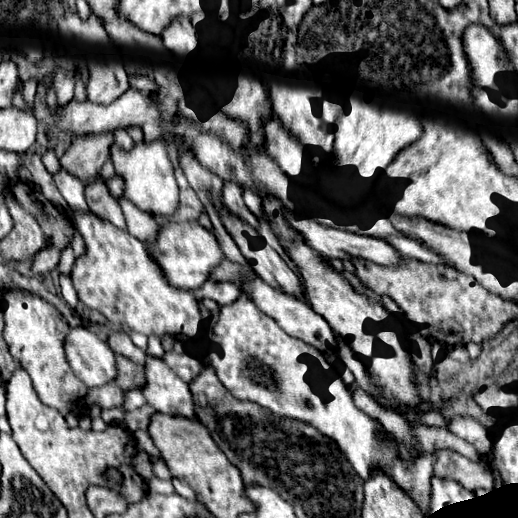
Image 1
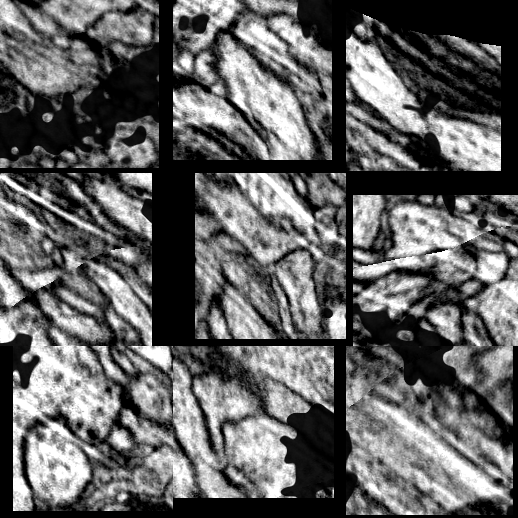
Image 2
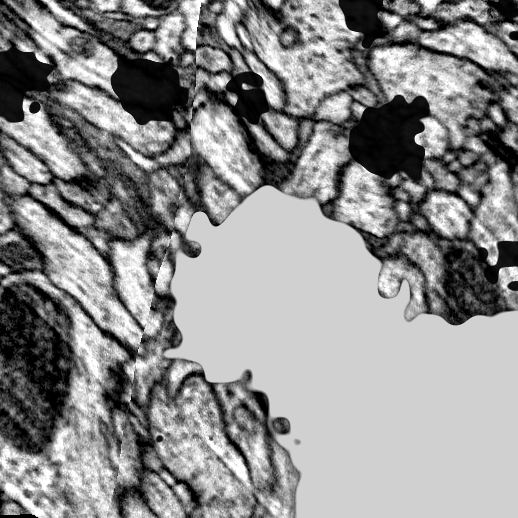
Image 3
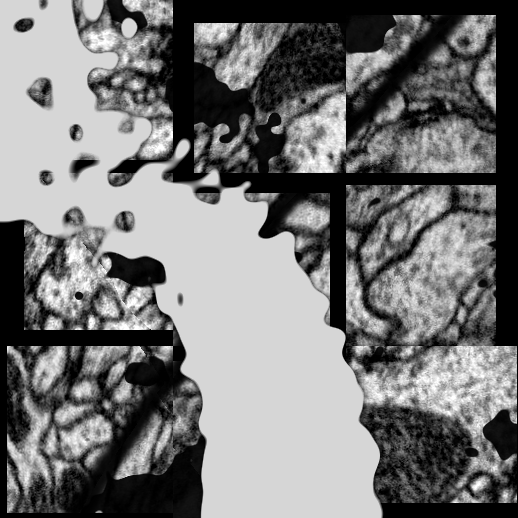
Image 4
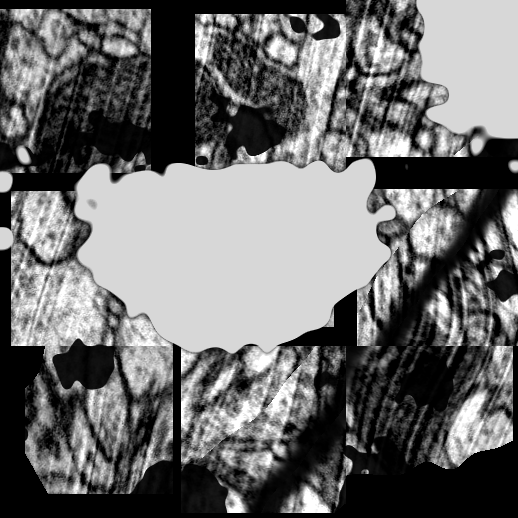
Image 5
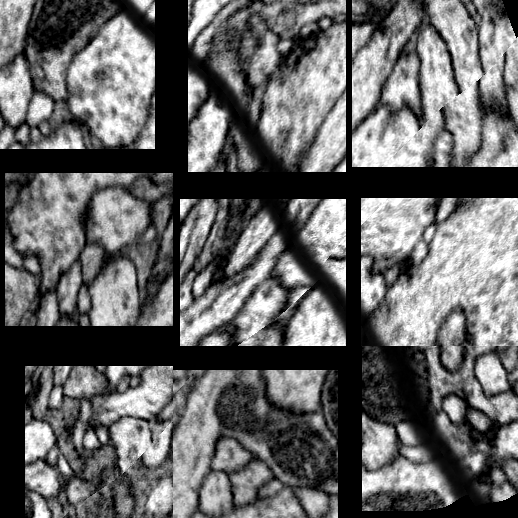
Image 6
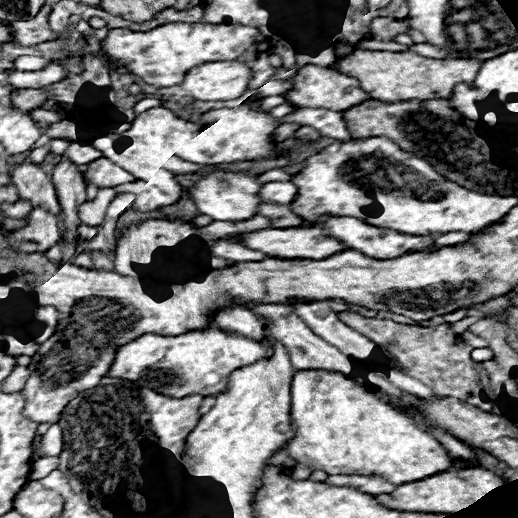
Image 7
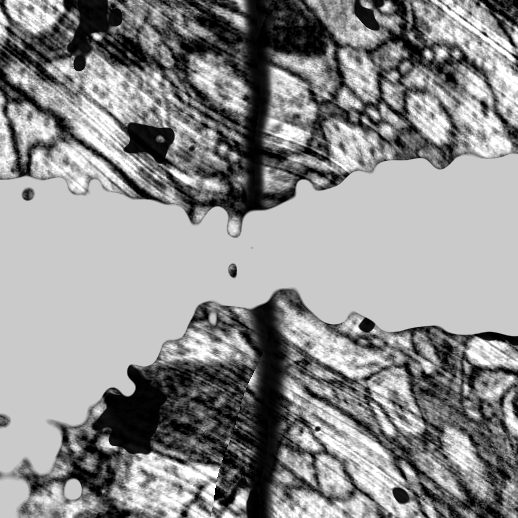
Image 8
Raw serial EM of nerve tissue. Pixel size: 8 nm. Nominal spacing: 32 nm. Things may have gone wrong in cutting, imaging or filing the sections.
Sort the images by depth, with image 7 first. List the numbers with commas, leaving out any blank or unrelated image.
7, 5, 1, 6, 8, 2, 4, 3

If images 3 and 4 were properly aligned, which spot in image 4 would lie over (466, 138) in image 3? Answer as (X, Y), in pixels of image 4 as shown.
(159, 98)

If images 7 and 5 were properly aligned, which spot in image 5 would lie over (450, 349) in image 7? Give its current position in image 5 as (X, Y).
(288, 420)

